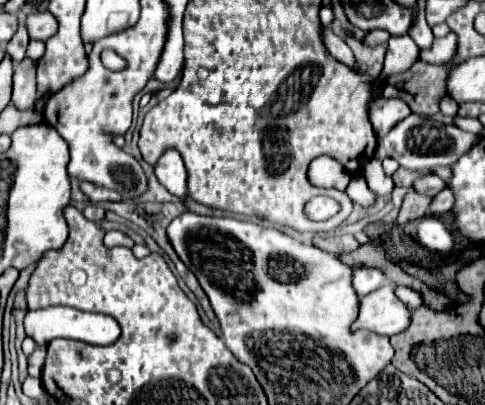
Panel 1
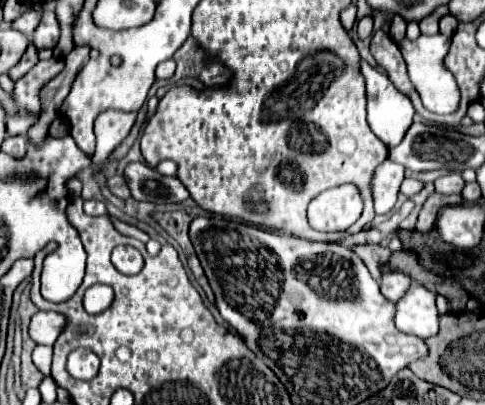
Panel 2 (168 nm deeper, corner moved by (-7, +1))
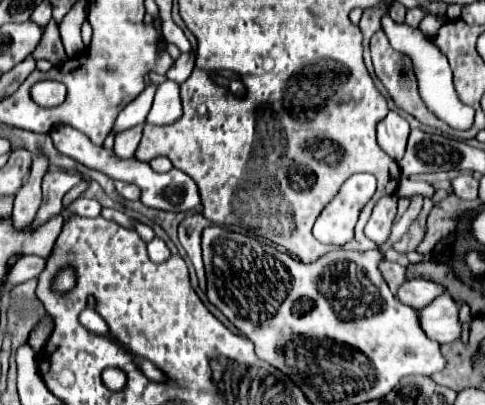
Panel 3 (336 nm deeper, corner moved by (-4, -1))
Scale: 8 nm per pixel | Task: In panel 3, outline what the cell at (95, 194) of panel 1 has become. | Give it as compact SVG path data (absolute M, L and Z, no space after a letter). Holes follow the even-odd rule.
M114 181L114 187L128 201L138 201L140 199L140 189L136 185L130 185L130 183L124 183L124 181Z

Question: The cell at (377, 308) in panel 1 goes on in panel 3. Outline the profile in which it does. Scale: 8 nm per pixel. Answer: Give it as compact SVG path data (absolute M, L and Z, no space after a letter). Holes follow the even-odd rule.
M450 295L436 297L436 301L428 303L420 313L420 327L428 339L438 343L450 343L460 337L460 321L458 321L458 305L452 301Z

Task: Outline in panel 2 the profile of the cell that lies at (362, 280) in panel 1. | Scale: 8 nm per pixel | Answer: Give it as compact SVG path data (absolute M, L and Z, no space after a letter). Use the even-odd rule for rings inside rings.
M385 273L383 279L379 281L379 285L383 289L383 295L393 303L399 301L411 289L413 283L415 281L405 273Z

